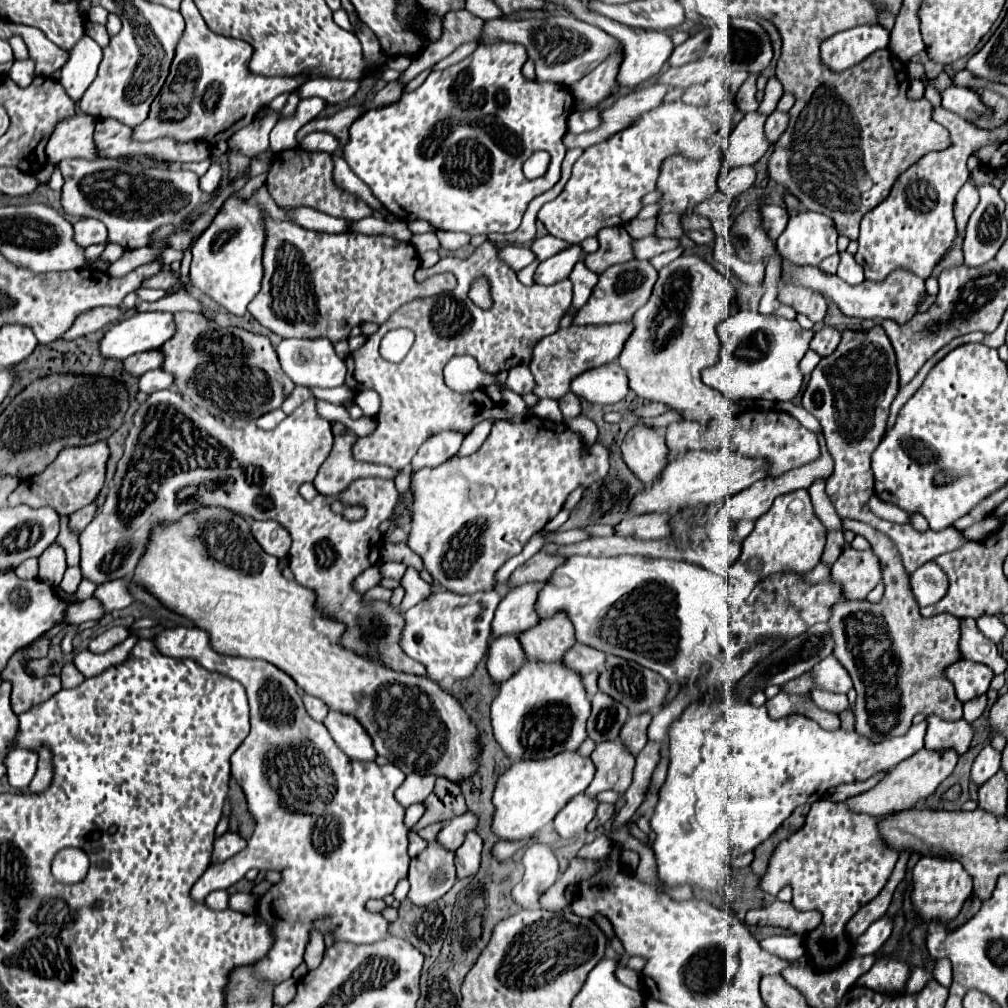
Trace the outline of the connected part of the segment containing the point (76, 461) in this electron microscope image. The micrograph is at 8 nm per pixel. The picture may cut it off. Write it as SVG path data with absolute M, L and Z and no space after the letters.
M97 442L97 444L91 444L91 446L65 448L55 458L55 462L51 462L41 474L35 474L31 480L21 482L21 486L17 486L7 500L7 506L19 506L19 504L27 504L31 508L49 506L61 516L57 542L65 548L69 566L79 566L81 549L79 542L77 542L77 534L69 532L68 516L71 516L77 510L81 510L83 506L87 506L89 502L93 502L97 498L99 490L103 488L107 458L109 458L109 448L107 448L105 442Z

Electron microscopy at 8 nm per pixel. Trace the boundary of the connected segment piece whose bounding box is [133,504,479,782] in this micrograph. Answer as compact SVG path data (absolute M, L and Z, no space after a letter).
M207 504L187 512L171 524L155 524L149 544L135 568L133 582L155 594L167 610L189 618L197 628L205 630L215 652L265 660L289 674L305 694L327 702L331 710L353 714L373 738L377 754L389 758L389 762L399 766L405 774L433 774L459 782L477 770L477 728L471 724L461 704L425 676L399 674L341 648L339 638L345 626L337 620L325 618L317 610L315 594L309 588L283 578L277 558L263 552L259 542L253 538L251 524L245 516L223 506Z

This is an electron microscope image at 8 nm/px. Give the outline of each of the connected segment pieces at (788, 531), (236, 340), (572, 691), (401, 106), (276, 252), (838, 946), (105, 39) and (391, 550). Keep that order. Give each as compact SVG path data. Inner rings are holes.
M793 490L775 498L769 512L755 520L753 532L743 540L739 560L729 568L729 594L733 600L743 602L751 590L769 578L771 574L805 574L813 570L823 554L825 546L825 528L813 512L811 498L807 490Z
M175 312L175 334L167 340L159 350L163 354L161 368L173 376L173 384L181 396L185 396L191 404L211 410L211 416L219 420L227 420L227 426L243 426L259 416L279 408L289 392L295 388L291 386L291 378L281 370L277 354L271 342L265 336L247 332L243 328L223 328L217 322L205 320L201 314L195 312Z
M525 662L505 686L499 688L491 704L493 736L511 760L547 760L561 752L575 752L585 740L585 722L589 718L589 698L581 676L563 666L563 662L541 664Z
M495 42L495 44L479 44L475 48L475 52L471 56L467 56L465 60L461 60L459 64L445 68L443 72L431 72L427 76L427 80L413 92L403 94L395 104L389 104L385 108L373 108L367 110L363 116L359 116L353 126L349 128L349 140L343 146L343 156L347 160L347 164L351 166L351 170L373 190L373 194L379 198L379 202L395 216L401 218L403 222L413 222L413 220L425 220L429 222L433 228L437 230L455 230L455 232L467 232L471 236L475 234L491 234L491 232L513 232L519 228L523 212L527 208L527 204L543 194L545 190L549 190L557 180L559 180L559 172L561 172L561 160L565 156L565 146L561 142L563 134L567 132L567 116L569 110L573 108L575 100L569 94L569 90L563 84L549 84L549 82L529 82L525 80L525 76L521 74L521 68L528 59L526 49L521 44L515 42ZM537 150L547 150L551 154L551 162L547 172L537 178L537 180L527 180L523 174L523 162Z
M271 216L265 218L265 248L263 248L263 268L265 268L265 276L263 276L263 282L261 282L261 290L259 294L251 300L249 304L249 312L253 314L253 318L263 324L265 328L269 328L271 332L279 334L281 338L319 338L319 336L325 336L329 338L331 342L337 342L337 340L343 340L349 336L351 328L363 324L363 322L377 322L377 324L383 324L399 306L407 304L407 302L413 302L413 300L419 300L419 298L429 298L430 296L440 295L441 293L450 292L457 285L455 276L451 273L437 274L423 282L417 282L413 278L415 270L419 268L419 256L417 256L417 250L411 242L401 242L401 240L395 240L395 238L387 238L387 236L363 236L363 234L355 234L355 232L343 232L343 234L327 234L327 232L313 232L313 230L305 230L293 222L279 222L279 220L273 220Z
M821 800L821 802L815 802L811 806L811 812L807 816L805 826L797 834L793 834L793 838L785 840L777 846L777 850L769 862L769 870L761 878L761 888L767 894L777 896L777 892L783 886L791 884L793 904L797 906L797 910L819 910L823 914L821 926L811 930L805 936L805 948L807 948L807 954L813 962L813 968L827 972L831 966L841 964L847 958L849 938L845 934L845 924L863 904L867 904L869 900L873 900L881 892L881 888L885 886L885 882L889 880L889 876L895 868L897 858L899 858L897 850L881 844L875 816L857 814L857 812L851 812L845 804Z
M87 22L87 30L85 30L85 34L91 36L91 38L101 46L101 48L104 48L109 44L110 36L107 34L104 25L91 24L91 22Z
M385 542L383 548L381 548L381 560L383 562L389 562L389 560L395 560L395 562L403 562L405 566L413 566L415 570L423 570L423 560L419 554L415 554L405 542L397 542L397 544L391 544L391 542Z

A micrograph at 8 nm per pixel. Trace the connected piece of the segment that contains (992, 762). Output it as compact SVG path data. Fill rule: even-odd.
M985 746L973 766L971 766L971 782L975 786L981 786L985 780L989 780L991 776L995 776L999 772L999 762L1001 762L1001 754L997 750L993 750L991 746Z

